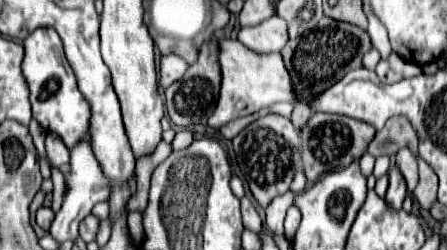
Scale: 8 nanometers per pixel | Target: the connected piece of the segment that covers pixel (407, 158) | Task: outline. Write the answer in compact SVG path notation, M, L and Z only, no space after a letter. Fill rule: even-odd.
M408 147L400 149L396 155L396 163L400 165L400 171L404 173L406 183L408 183L408 191L412 193L418 185L418 161L416 161L414 153Z

